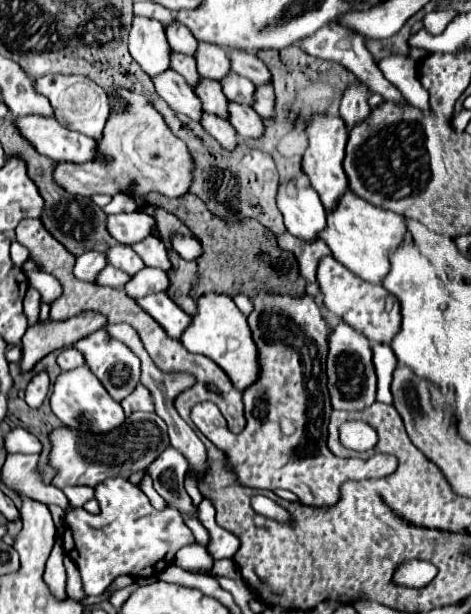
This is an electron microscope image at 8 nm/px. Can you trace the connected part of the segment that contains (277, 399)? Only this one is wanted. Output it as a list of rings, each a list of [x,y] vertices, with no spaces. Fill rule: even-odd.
[[[259,293],[259,297],[253,299],[255,311],[247,317],[255,343],[259,345],[259,357],[261,363],[265,365],[265,373],[261,379],[243,393],[243,403],[245,403],[245,413],[247,413],[247,427],[241,435],[235,435],[229,431],[227,421],[223,419],[219,407],[211,401],[199,403],[191,409],[191,419],[197,425],[197,429],[219,449],[223,449],[231,461],[231,467],[239,475],[243,485],[259,487],[259,489],[289,489],[293,491],[301,503],[305,505],[333,505],[339,497],[339,487],[343,481],[349,479],[363,479],[363,477],[381,477],[387,473],[395,471],[395,457],[391,455],[373,455],[373,459],[339,459],[327,449],[327,423],[331,415],[331,403],[327,397],[327,375],[325,375],[325,361],[327,361],[327,337],[329,329],[319,313],[319,307],[315,301],[305,295],[305,297],[277,297],[277,295],[265,295]],[[281,419],[291,419],[295,425],[293,435],[283,435],[279,429]]]

